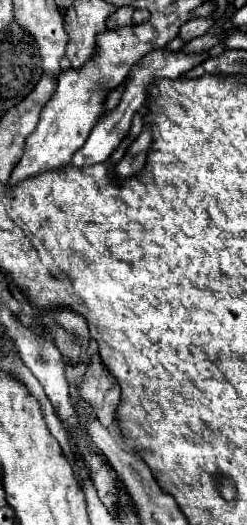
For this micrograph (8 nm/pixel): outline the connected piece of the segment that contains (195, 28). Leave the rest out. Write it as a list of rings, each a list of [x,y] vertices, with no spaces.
[[[195,17],[195,19],[191,19],[191,21],[187,21],[187,23],[183,25],[179,37],[181,37],[183,41],[191,41],[191,39],[195,39],[195,37],[201,37],[209,27],[213,27],[213,23],[215,23],[215,21],[213,21],[211,17]]]

